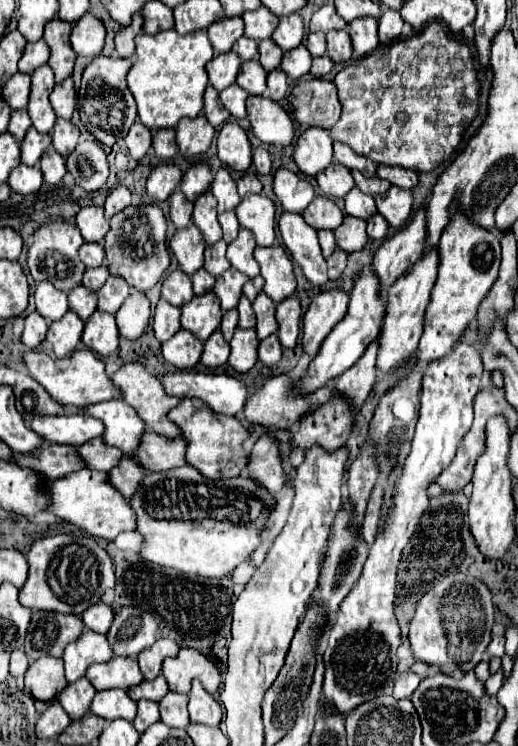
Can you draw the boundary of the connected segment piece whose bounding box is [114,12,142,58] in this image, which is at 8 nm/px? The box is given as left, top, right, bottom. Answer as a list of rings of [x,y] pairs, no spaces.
[[[136,12],[134,14],[134,20],[120,28],[116,38],[114,38],[114,44],[116,44],[116,52],[120,58],[130,58],[134,54],[134,36],[142,30],[142,14]]]

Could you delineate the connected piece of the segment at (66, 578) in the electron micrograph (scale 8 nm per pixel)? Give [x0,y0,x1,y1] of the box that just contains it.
[20,534,114,616]

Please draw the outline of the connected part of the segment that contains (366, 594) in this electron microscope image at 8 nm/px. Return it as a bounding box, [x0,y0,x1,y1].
[322,344,482,716]

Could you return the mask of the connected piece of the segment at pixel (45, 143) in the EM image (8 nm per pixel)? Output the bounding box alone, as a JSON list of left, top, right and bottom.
[20,126,50,166]

